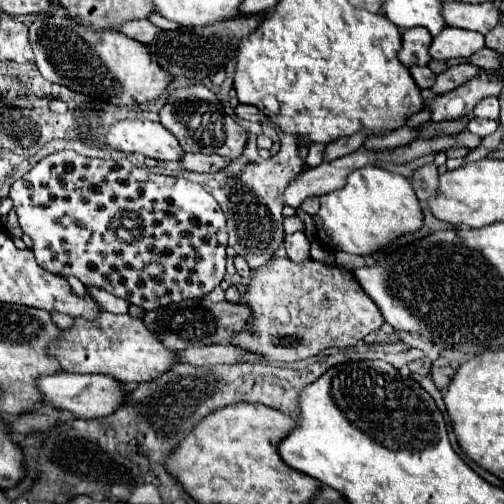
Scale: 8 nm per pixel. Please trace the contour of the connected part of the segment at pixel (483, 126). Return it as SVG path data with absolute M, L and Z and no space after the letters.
M471 118L469 124L467 124L467 130L477 134L477 136L487 136L487 134L493 134L497 130L497 122L495 120L487 120L487 118Z

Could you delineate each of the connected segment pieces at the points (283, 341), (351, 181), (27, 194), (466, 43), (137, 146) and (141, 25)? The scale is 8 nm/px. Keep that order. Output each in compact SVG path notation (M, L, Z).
M273 256L261 268L253 270L241 302L251 308L251 318L245 330L233 334L225 344L237 344L263 360L295 362L317 356L325 348L355 346L383 324L377 304L363 292L349 270L317 260L297 264L289 258Z
M367 164L347 176L343 188L321 196L321 208L315 214L317 236L327 250L351 254L371 254L401 234L415 232L423 224L419 200L411 182L395 172Z
M61 150L55 154L45 156L37 166L33 166L23 178L15 180L9 198L13 200L13 210L19 218L21 230L31 238L33 242L33 254L35 260L41 268L59 274L59 276L75 276L79 278L85 286L93 284L97 288L105 288L107 292L113 292L113 296L121 296L129 300L135 306L141 306L143 310L157 310L161 306L181 302L187 298L203 298L207 296L215 286L221 284L225 276L225 248L227 248L227 228L225 228L225 216L215 202L215 198L195 182L189 182L185 178L175 178L175 176L161 176L153 174L147 168L137 168L133 166L127 158L121 160L99 160L99 158L87 158L77 154L75 150Z
M445 26L439 36L433 38L429 46L429 54L435 60L449 60L449 58L467 58L485 46L485 38L479 32L461 30Z
M121 120L113 124L105 136L105 146L125 154L141 152L147 158L173 162L183 154L177 138L151 120Z
M129 20L129 22L123 22L117 30L143 44L151 42L159 32L159 28L155 28L149 20Z

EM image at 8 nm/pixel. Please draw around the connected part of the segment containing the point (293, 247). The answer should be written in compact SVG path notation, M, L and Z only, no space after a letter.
M295 232L285 236L285 250L289 258L295 258L297 262L301 262L301 258L309 258L309 240L305 238L303 232Z

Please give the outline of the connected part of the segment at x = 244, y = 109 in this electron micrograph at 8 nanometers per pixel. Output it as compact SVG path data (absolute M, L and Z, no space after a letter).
M239 104L237 108L235 108L235 114L239 116L239 118L243 118L243 120L251 120L251 122L267 122L269 118L259 110L259 108L255 108L255 106L247 106L247 104Z

